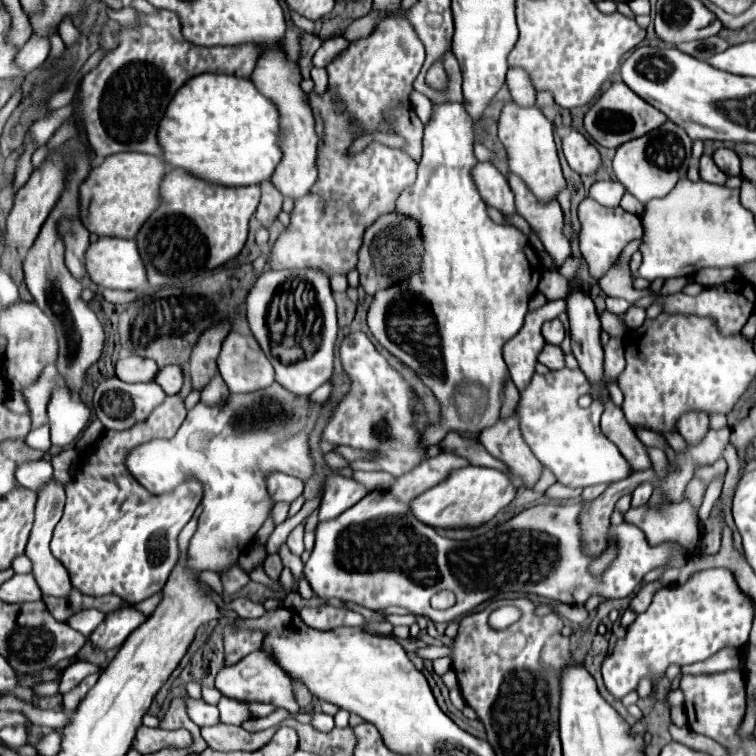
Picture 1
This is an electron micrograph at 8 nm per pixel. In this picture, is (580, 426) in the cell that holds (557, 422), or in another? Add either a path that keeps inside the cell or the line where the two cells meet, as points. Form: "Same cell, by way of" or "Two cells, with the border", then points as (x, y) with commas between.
Same cell, by way of (569, 426)

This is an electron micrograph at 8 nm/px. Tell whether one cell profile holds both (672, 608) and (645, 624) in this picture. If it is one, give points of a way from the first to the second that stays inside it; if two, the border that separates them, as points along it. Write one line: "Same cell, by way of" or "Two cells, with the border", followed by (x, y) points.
Same cell, by way of (651, 623)

